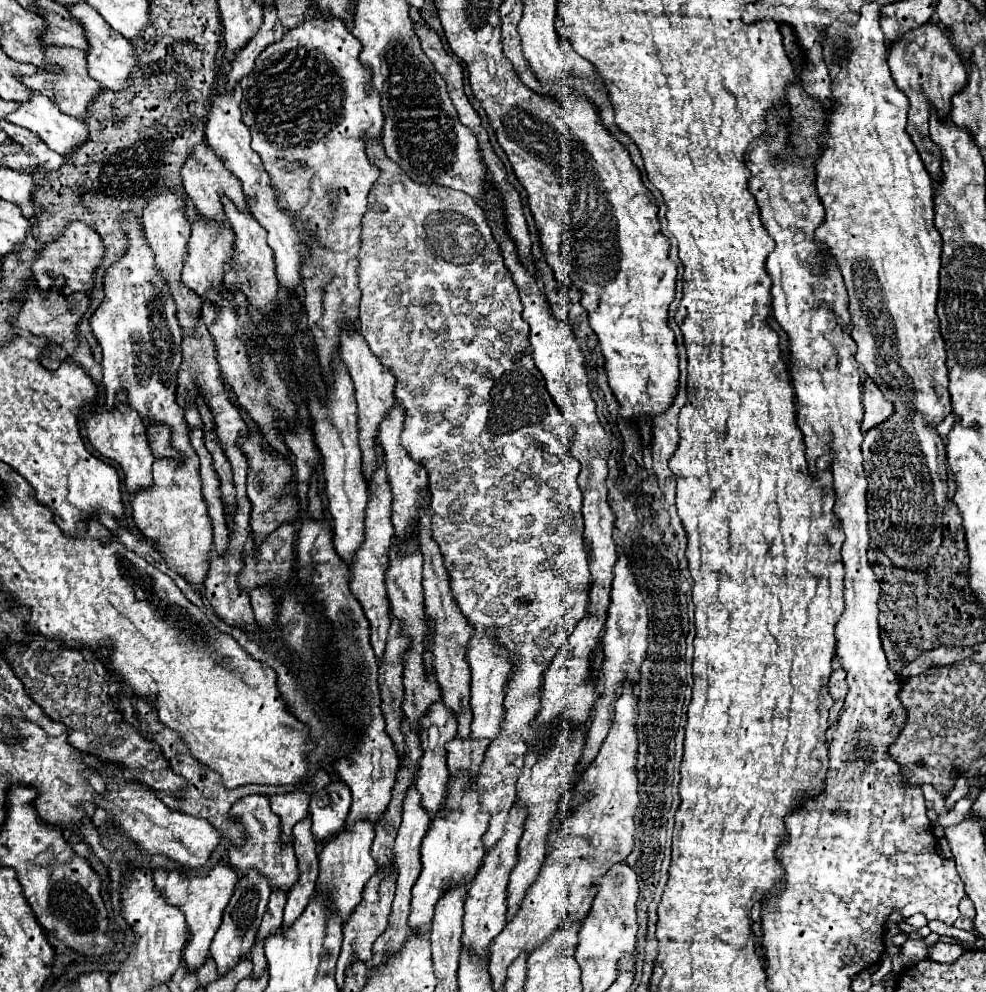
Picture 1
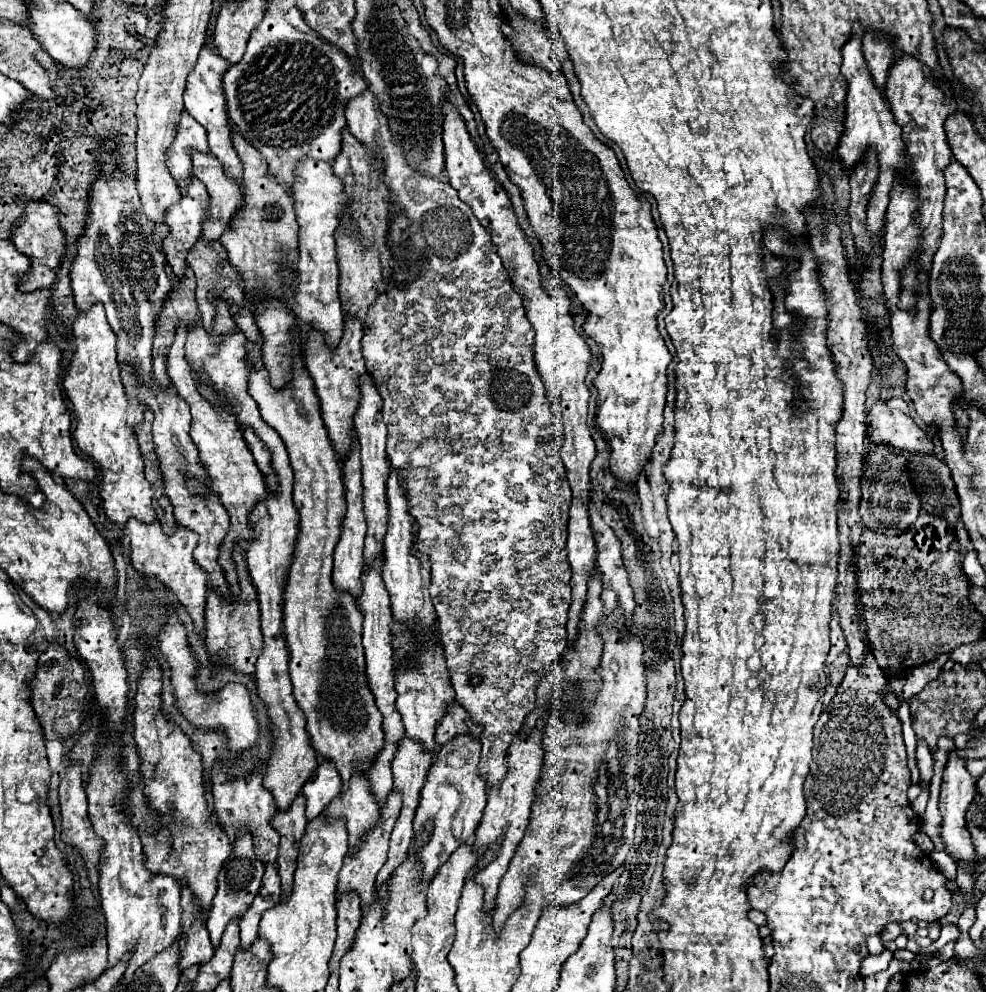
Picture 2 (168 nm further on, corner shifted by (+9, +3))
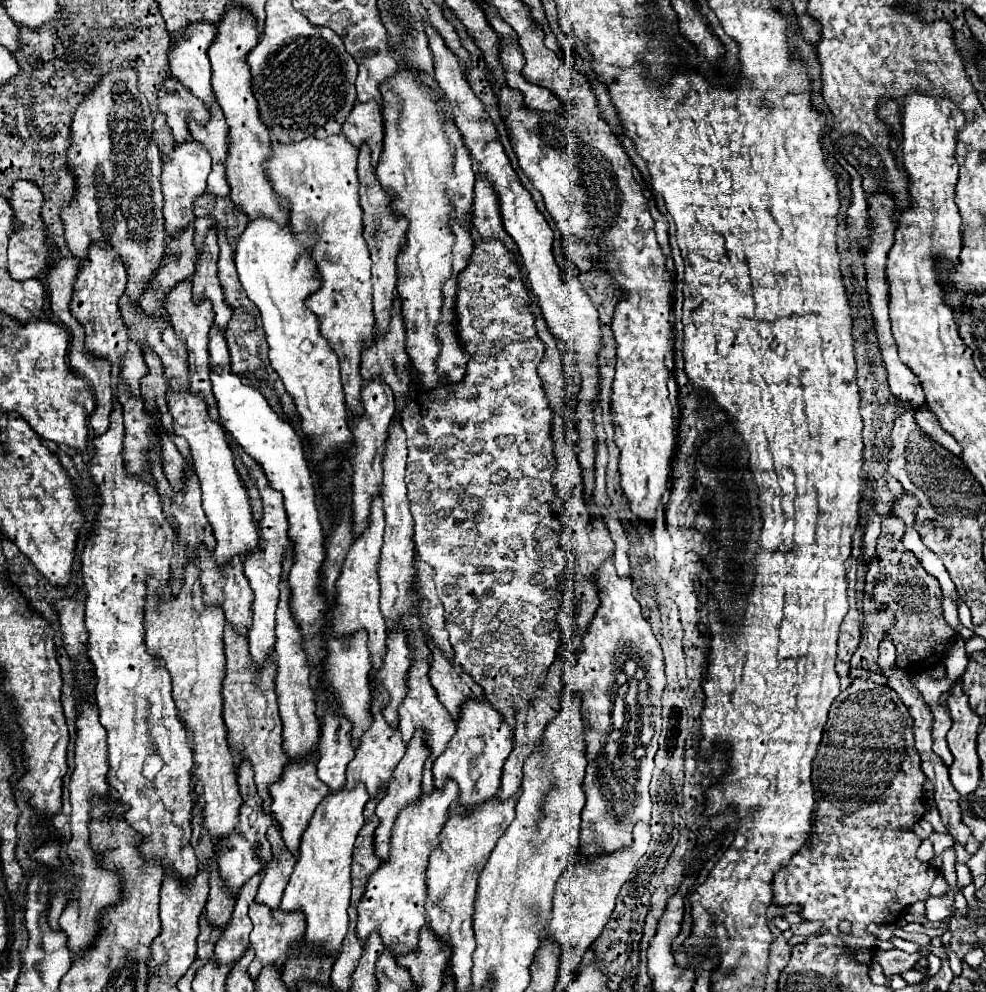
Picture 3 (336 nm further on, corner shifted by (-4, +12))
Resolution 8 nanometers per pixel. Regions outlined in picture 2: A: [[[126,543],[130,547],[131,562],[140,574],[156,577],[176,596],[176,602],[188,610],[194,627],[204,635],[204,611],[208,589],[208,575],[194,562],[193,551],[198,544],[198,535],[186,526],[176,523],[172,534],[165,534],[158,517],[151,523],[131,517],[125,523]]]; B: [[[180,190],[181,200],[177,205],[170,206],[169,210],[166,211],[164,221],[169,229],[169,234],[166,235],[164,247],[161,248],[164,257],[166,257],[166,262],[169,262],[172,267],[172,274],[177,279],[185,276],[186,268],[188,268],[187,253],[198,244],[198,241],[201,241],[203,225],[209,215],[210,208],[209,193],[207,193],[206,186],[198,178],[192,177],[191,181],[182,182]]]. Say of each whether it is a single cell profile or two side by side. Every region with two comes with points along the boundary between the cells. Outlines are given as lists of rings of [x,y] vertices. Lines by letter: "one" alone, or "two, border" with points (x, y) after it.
A: one
B: one

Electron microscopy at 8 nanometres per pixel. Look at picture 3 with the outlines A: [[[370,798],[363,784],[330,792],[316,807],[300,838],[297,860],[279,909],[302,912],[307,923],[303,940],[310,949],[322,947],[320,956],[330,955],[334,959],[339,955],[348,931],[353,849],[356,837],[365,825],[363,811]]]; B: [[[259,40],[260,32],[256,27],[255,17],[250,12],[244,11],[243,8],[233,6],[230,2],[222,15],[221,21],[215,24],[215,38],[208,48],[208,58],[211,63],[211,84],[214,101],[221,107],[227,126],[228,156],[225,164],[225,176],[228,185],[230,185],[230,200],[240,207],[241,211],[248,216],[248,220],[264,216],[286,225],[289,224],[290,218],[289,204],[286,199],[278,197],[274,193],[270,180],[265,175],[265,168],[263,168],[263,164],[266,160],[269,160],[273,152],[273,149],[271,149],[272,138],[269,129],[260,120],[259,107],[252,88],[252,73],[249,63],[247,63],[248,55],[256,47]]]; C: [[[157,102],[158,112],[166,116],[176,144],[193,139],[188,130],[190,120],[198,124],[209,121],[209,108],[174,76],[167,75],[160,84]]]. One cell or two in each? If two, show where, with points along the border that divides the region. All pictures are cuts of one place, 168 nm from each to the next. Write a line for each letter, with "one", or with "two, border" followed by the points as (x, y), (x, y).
A: one
B: one
C: one

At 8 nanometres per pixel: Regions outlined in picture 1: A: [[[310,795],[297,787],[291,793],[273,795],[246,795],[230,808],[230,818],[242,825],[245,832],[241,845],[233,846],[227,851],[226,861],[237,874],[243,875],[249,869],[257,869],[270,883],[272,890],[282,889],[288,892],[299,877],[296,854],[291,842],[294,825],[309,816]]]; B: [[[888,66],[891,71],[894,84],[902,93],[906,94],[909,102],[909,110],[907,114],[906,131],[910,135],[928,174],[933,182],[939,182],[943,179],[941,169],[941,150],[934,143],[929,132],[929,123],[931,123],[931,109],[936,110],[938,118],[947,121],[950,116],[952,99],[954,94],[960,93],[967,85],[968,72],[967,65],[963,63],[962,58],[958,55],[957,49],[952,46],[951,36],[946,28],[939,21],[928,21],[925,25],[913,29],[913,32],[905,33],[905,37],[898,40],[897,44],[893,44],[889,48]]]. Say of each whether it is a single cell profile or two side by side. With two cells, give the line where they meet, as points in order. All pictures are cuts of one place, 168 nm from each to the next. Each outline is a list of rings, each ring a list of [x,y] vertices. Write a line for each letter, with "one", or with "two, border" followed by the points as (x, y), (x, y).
A: two, border (270, 798), (271, 810), (280, 821), (280, 838), (284, 842), (290, 841)
B: one

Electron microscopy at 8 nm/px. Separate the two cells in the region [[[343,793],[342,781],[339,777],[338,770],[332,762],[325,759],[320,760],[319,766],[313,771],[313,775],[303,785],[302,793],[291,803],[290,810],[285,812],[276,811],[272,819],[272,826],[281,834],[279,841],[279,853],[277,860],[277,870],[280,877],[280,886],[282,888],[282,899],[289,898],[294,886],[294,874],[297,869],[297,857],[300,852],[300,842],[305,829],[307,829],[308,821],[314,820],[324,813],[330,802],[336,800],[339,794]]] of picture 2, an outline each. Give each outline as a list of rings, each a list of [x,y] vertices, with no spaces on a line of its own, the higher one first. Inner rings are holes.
[[[320,760],[319,766],[302,788],[308,821],[322,815],[330,802],[336,800],[341,793],[343,793],[342,781],[338,770],[332,762]]]
[[[299,793],[291,803],[290,810],[276,811],[272,819],[272,826],[281,834],[276,868],[280,877],[283,900],[289,898],[293,891],[296,860],[299,857],[300,842],[305,835],[307,824],[306,799],[302,793]]]

